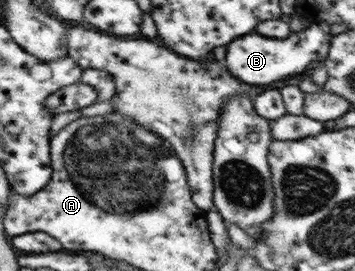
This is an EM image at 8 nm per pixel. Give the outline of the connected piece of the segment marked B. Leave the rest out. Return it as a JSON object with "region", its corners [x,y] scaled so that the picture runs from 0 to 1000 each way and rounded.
{"region":[[[868,89],[845,122],[823,122],[806,144],[749,144],[738,129],[687,129],[659,144],[637,188],[637,232],[659,284],[704,314],[761,314],[783,299],[806,299],[811,284],[839,284],[845,269],[873,269],[876,255],[918,218],[941,129],[930,122],[930,89]]]}

